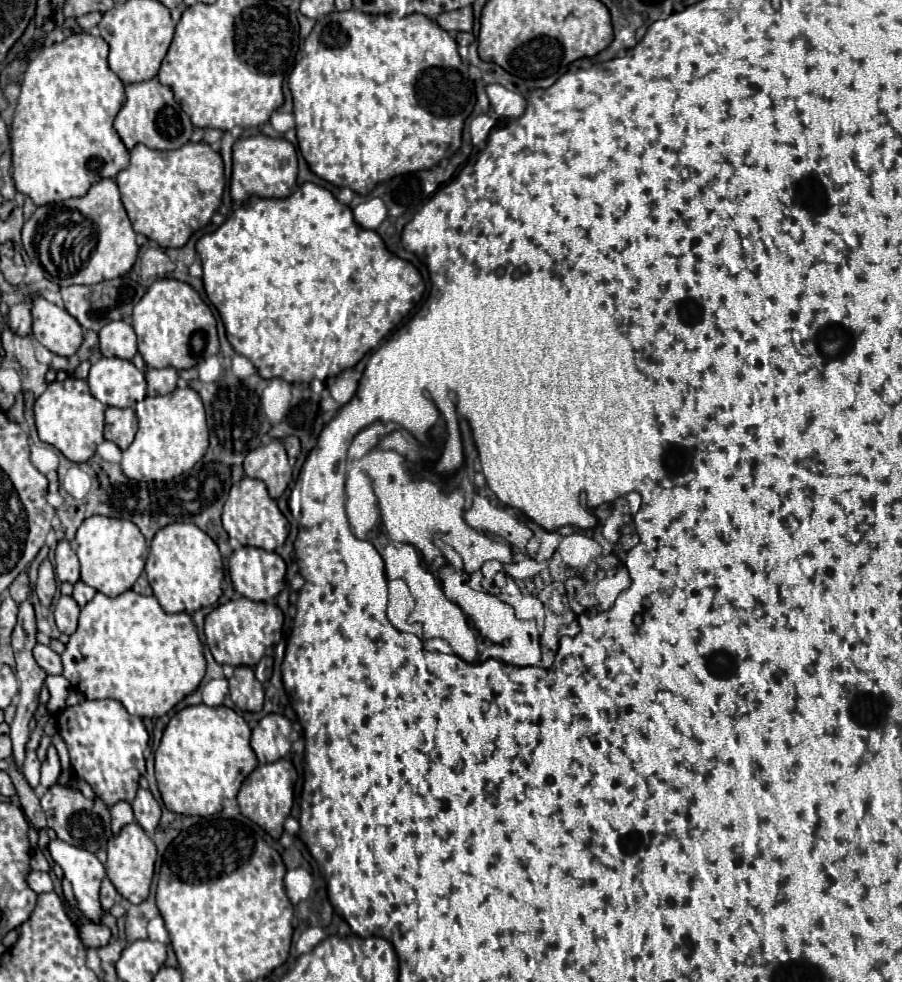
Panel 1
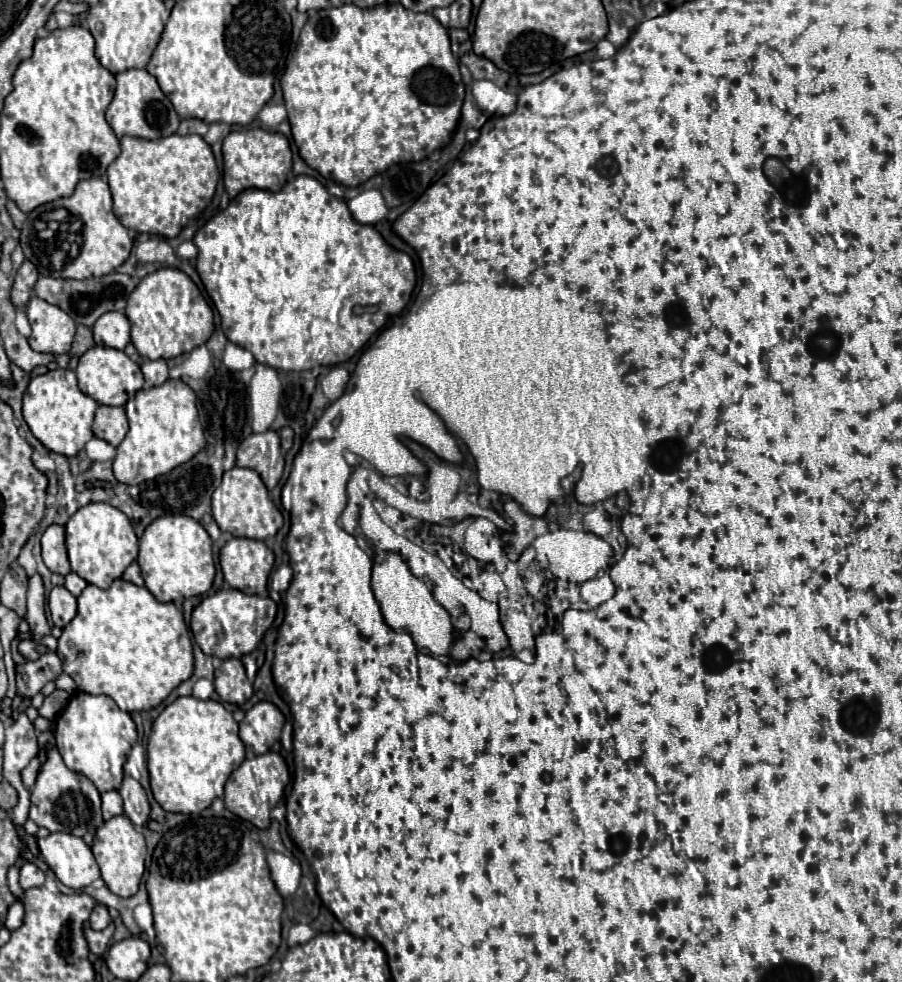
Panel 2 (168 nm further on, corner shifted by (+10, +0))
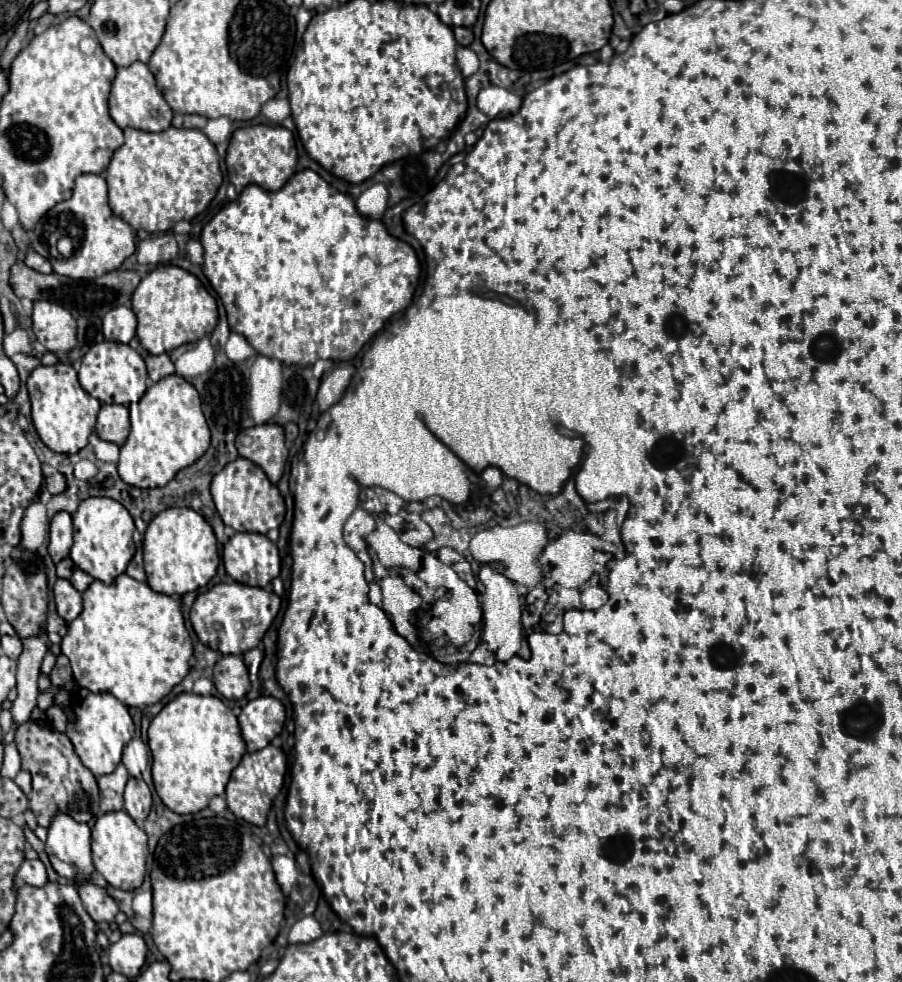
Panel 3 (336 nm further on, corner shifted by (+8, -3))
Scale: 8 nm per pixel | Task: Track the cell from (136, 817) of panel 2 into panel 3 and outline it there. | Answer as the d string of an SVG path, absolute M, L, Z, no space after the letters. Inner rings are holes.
M130 778L124 790L124 810L134 818L134 822L142 824L152 808L152 793L144 780Z

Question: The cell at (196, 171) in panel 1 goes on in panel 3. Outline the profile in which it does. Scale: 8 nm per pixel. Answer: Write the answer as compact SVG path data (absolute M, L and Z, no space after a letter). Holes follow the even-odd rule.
M134 128L124 130L124 144L108 166L110 208L134 230L168 232L182 220L202 214L222 184L220 158L202 130L168 128L152 134Z

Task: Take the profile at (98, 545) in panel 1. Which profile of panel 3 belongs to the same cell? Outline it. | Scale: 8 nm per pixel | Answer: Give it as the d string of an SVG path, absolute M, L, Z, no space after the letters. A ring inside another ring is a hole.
M88 498L84 500L76 514L72 514L74 522L74 546L70 550L70 558L76 568L88 572L92 578L112 584L120 574L124 574L128 562L136 552L136 544L132 540L134 520L128 510L112 500L112 498Z

